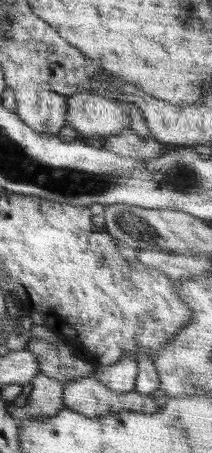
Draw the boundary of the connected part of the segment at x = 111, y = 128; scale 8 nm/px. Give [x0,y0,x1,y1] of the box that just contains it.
[65,92,131,137]

